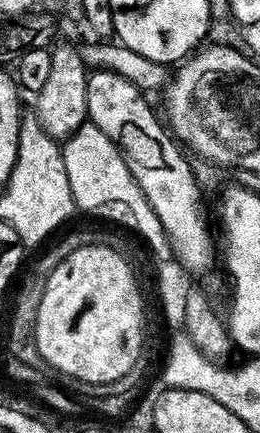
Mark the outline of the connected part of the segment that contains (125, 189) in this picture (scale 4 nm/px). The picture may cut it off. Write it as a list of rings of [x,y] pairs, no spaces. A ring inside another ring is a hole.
[[[86,122],[79,131],[63,141],[62,149],[75,207],[80,212],[81,210],[92,212],[95,208],[106,207],[107,204],[113,204],[116,208],[125,208],[132,215],[133,222],[137,224],[135,235],[145,245],[148,243],[160,255],[158,257],[167,257],[170,245],[162,222],[158,222],[150,202],[142,194],[140,183],[130,174],[123,151],[117,148],[114,141],[97,124]]]

